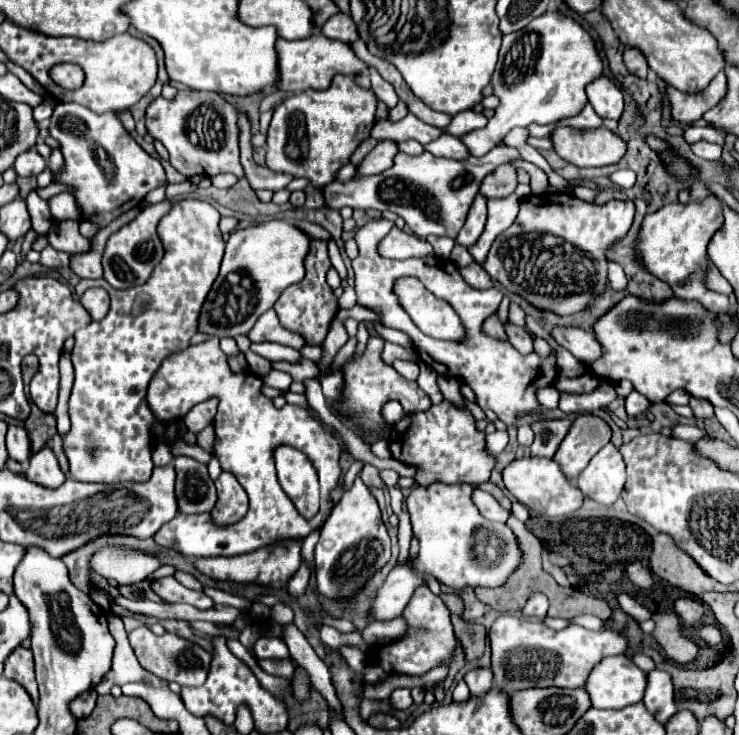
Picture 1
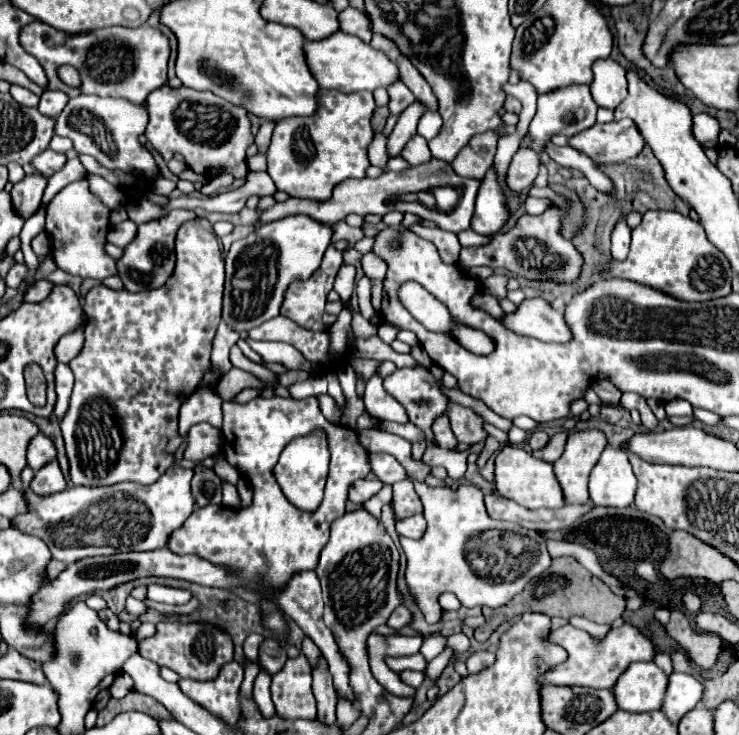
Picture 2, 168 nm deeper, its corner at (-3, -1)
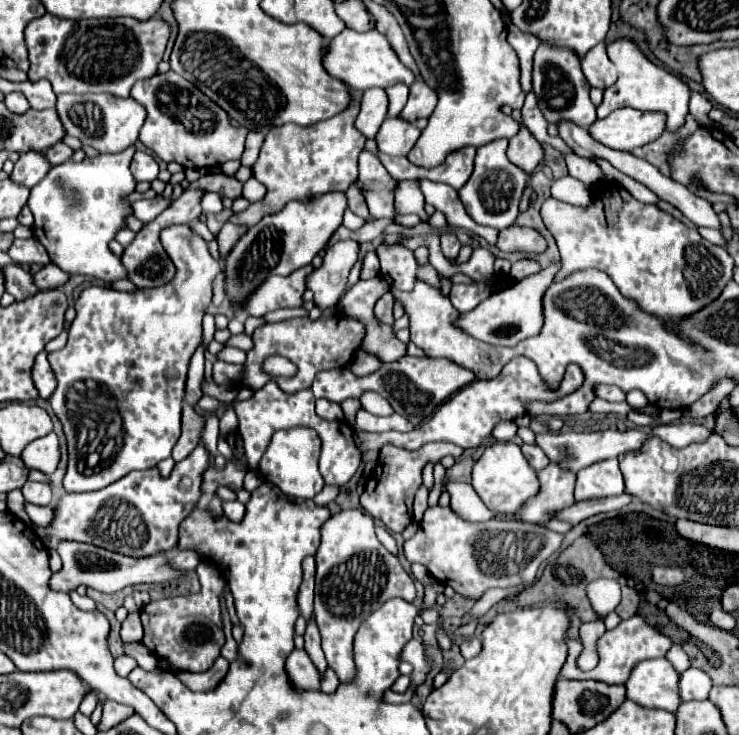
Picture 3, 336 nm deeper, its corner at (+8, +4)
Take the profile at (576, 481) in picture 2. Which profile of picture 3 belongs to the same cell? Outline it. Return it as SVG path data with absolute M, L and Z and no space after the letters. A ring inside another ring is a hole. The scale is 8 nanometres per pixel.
M551 462L541 470L539 474L541 490L531 502L527 502L519 512L519 520L531 522L531 524L545 524L549 522L549 516L565 506L571 506L575 502L573 488L575 488L575 474L571 470L565 470Z

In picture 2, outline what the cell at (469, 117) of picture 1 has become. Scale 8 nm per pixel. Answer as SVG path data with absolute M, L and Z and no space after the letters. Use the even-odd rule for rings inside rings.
M427 111L420 119L418 133L430 141L432 137L438 135L440 127L442 127L442 117L440 117L440 113L438 113L438 111Z

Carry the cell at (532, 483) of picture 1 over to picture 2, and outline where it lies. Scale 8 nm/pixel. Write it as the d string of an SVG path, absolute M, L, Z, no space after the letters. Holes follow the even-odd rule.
M506 445L500 449L500 453L496 455L494 461L494 487L498 491L498 495L516 501L518 505L526 507L526 509L556 509L564 505L564 495L560 491L560 485L552 473L552 465L544 463L542 459L532 457L532 453L528 453L526 449L518 447L518 445Z

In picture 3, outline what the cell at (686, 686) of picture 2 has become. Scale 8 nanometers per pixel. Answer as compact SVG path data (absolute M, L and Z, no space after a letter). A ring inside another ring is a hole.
M687 668L685 672L681 672L681 682L679 682L681 702L705 700L709 690L711 690L711 680L699 668Z

